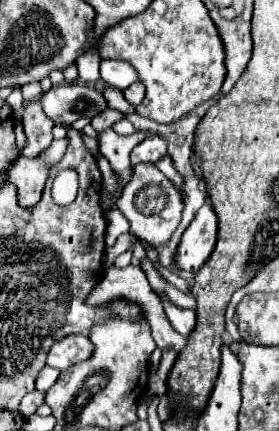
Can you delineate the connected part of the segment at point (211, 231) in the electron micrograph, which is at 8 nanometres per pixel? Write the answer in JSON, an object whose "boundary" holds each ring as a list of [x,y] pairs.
{"boundary":[[[204,203],[194,221],[182,235],[176,252],[176,265],[186,271],[198,271],[216,247],[218,217],[210,203]]]}

